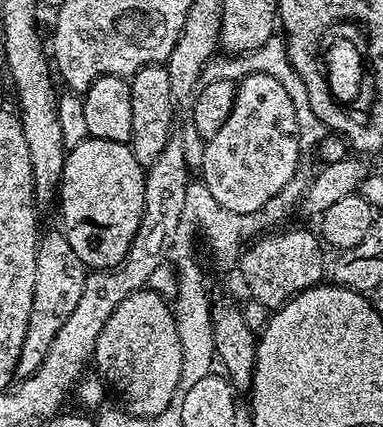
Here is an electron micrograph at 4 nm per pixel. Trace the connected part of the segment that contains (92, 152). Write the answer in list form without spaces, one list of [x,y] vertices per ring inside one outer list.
[[[88,137],[66,153],[59,191],[62,222],[60,225],[67,236],[67,244],[75,248],[79,260],[83,260],[86,267],[94,270],[112,270],[127,256],[131,240],[143,216],[144,187],[145,170],[139,164],[139,160],[135,160],[132,149],[124,142]]]

